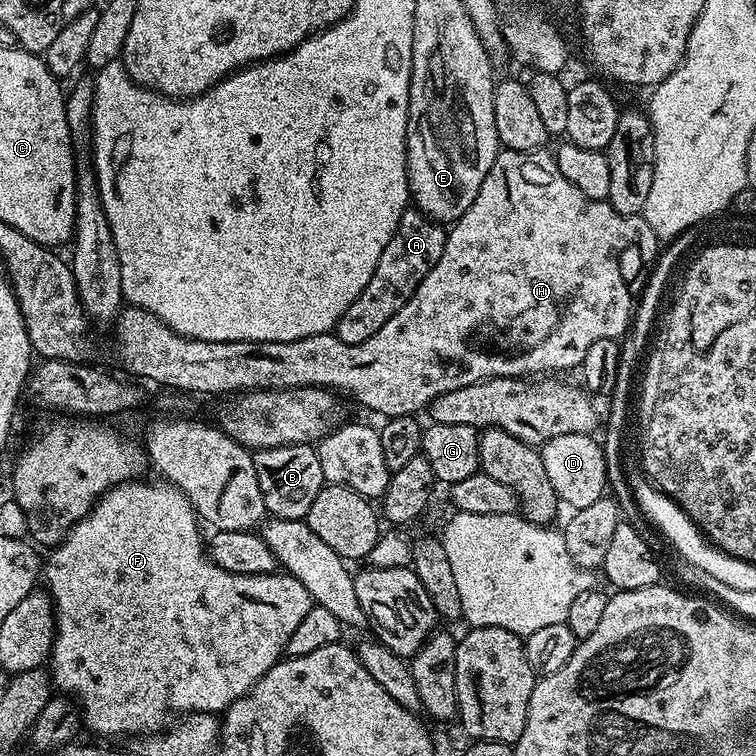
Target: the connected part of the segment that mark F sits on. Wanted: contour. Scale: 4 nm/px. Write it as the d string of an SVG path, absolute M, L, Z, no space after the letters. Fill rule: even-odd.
M160 478L148 479L127 480L125 484L105 492L92 509L65 534L63 540L49 551L52 553L46 556L42 564L42 584L52 598L52 607L56 613L56 636L52 639L50 657L51 683L55 687L57 684L61 688L57 689L71 697L82 709L83 727L100 736L136 738L141 734L155 734L169 723L168 715L171 712L222 714L282 659L290 642L290 634L298 630L302 618L306 618L314 606L306 586L302 586L298 578L283 571L277 570L270 574L230 574L230 570L222 570L222 566L218 566L208 555L205 537L200 537L201 521L182 490Z

